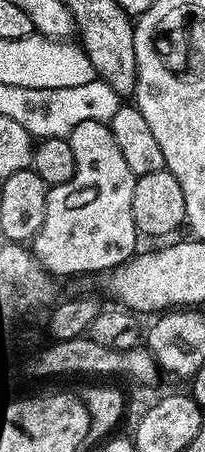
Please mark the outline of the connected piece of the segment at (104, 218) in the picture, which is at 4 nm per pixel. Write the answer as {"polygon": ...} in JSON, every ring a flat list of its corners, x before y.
{"polygon":[[78,122,66,139,74,154,76,173,66,182,49,187,46,218,42,222,42,230,38,230,36,237,30,241,30,247,38,263,53,277,80,276,83,272,107,274,132,259,137,251,138,233,132,217,136,176,130,166,126,166,126,158,122,158,122,150,118,150,118,142,114,142,114,134,108,124]]}

